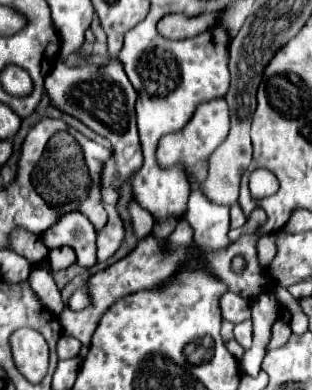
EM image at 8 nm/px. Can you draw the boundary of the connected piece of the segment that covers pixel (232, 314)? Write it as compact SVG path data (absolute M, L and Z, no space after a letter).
M223 293L219 299L219 307L223 313L223 319L229 319L231 323L239 323L243 319L249 319L249 303L245 303L235 293Z

